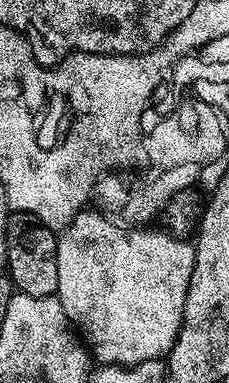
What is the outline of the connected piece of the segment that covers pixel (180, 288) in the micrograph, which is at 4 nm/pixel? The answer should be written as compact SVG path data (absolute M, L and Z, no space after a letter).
M81 210L73 218L69 227L58 233L57 239L57 293L65 314L69 317L72 325L77 326L78 335L89 349L90 355L99 359L100 365L121 364L130 366L140 364L146 360L158 360L170 353L171 347L175 344L177 334L181 330L183 311L185 310L185 294L189 286L189 278L193 274L193 262L195 261L195 246L190 239L180 238L166 230L158 232L155 226L144 226L141 228L124 228L121 224L114 224L98 210Z

